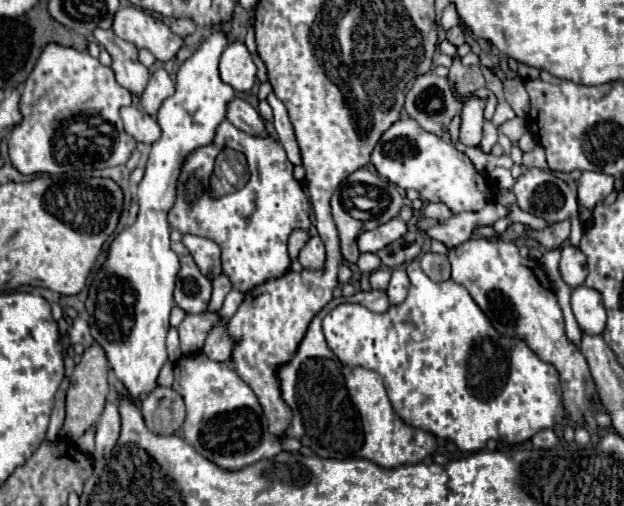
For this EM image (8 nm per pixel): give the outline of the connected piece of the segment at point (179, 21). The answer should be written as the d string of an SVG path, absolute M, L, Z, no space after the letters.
M176 18L176 20L172 20L170 28L172 28L174 34L186 38L186 36L190 36L196 30L196 24L192 22L192 18Z

